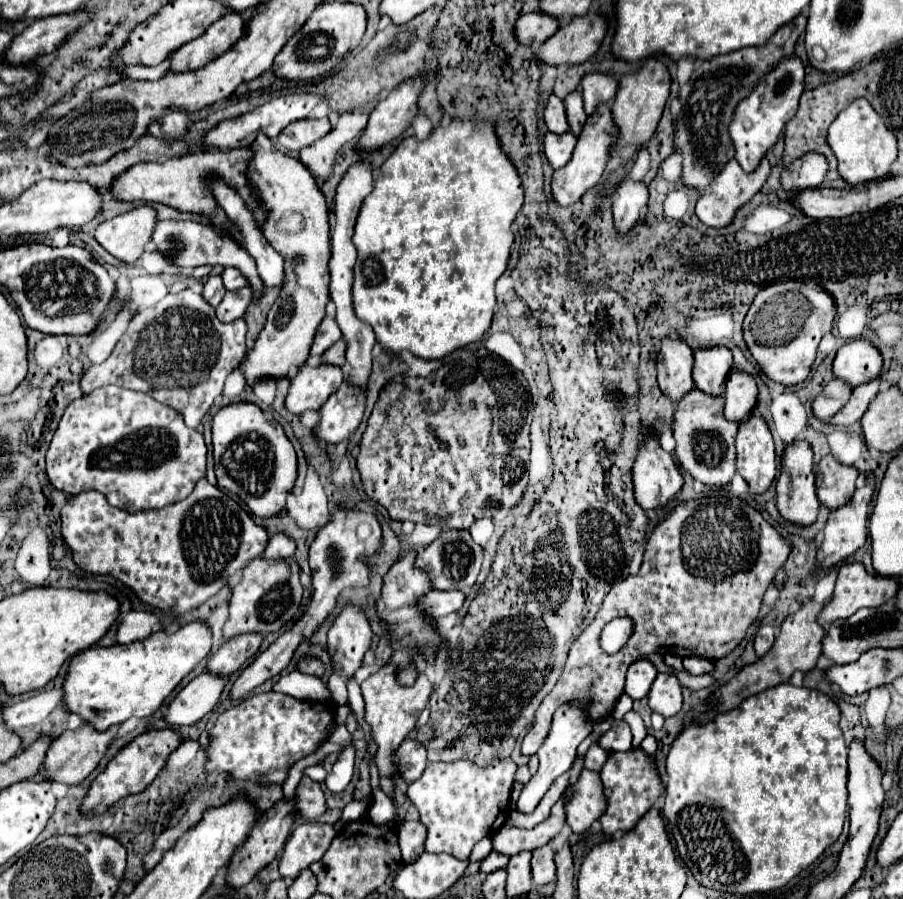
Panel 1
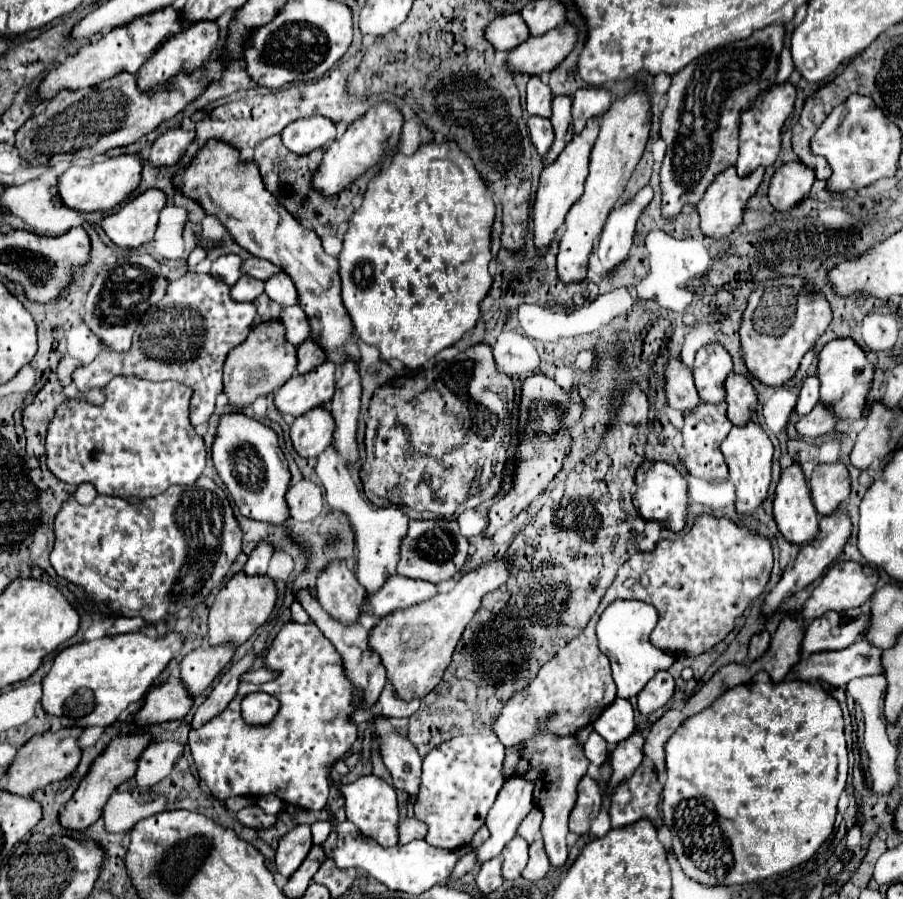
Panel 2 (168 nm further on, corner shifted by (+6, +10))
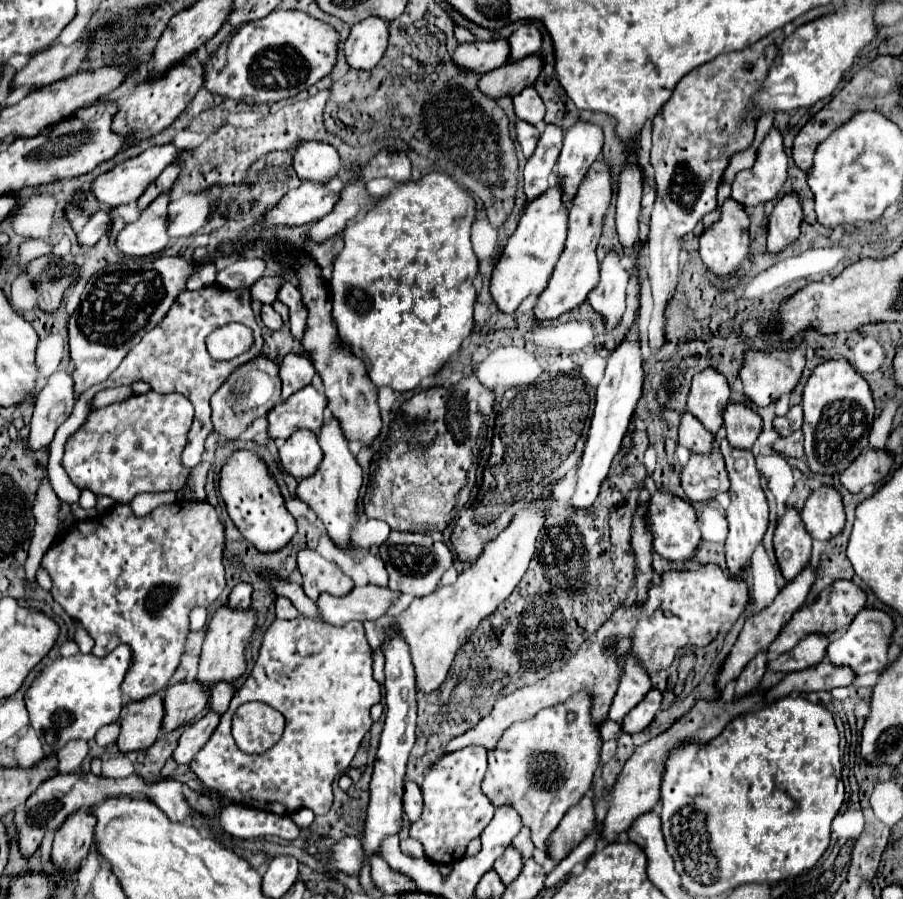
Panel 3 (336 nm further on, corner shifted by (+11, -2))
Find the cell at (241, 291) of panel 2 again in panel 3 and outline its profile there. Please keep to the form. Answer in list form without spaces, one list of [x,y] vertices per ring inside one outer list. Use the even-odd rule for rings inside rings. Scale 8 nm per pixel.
[[[261,277],[257,283],[253,283],[249,293],[251,293],[253,301],[273,303],[275,297],[277,297],[277,287],[279,287],[279,279],[277,277]]]

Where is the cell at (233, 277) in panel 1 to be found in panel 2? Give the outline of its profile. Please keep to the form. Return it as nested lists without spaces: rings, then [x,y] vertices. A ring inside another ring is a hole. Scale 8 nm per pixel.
[[[250,257],[244,261],[244,267],[242,267],[242,273],[244,275],[254,275],[258,279],[270,279],[272,275],[280,273],[282,269],[272,265],[270,261],[264,261],[264,259],[258,259],[258,257]]]

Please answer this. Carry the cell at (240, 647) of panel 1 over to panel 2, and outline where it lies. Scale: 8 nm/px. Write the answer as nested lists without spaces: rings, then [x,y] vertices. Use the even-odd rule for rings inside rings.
[[[208,647],[194,649],[180,663],[180,679],[190,693],[190,697],[198,697],[212,681],[220,675],[226,663],[232,659],[234,647]]]

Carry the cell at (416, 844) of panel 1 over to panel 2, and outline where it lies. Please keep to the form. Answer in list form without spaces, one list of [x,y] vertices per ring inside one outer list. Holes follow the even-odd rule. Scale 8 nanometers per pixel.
[[[400,819],[400,843],[410,843],[414,839],[424,839],[428,827],[418,819]]]

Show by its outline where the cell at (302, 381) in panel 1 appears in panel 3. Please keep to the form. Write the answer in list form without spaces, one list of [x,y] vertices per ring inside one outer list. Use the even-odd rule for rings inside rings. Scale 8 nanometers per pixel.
[[[313,385],[293,393],[287,401],[277,403],[269,413],[269,435],[273,439],[287,439],[297,429],[319,431],[323,425],[323,411],[327,397]]]

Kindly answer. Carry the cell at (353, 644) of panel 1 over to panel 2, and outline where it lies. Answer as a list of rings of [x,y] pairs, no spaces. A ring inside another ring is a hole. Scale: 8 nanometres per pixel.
[[[330,561],[328,567],[318,573],[316,599],[324,611],[342,623],[352,623],[358,619],[362,595],[366,595],[366,591],[358,583],[356,575],[346,567],[346,561]]]

